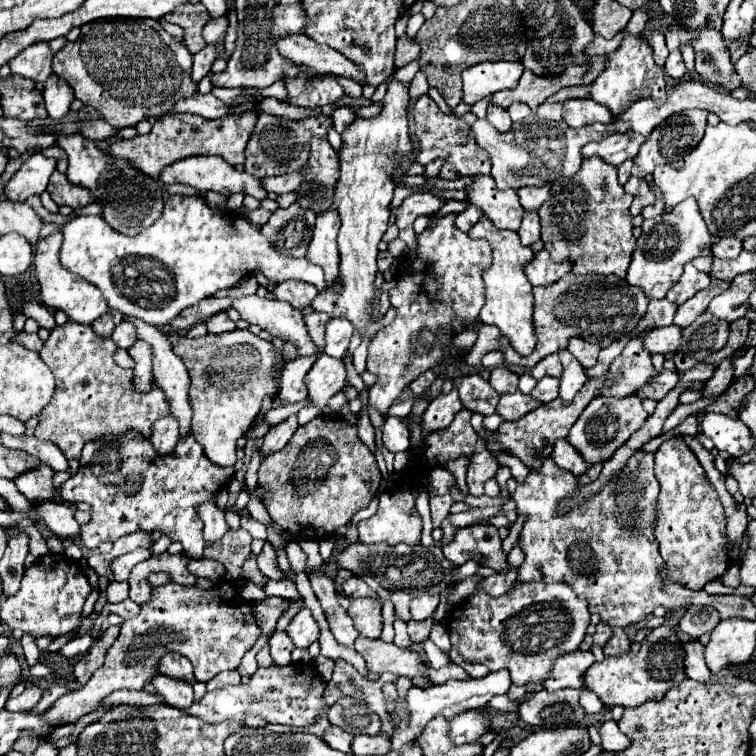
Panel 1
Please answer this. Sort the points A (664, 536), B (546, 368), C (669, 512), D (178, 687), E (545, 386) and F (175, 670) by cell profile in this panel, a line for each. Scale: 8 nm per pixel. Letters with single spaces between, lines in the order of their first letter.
A C
B
D
E
F

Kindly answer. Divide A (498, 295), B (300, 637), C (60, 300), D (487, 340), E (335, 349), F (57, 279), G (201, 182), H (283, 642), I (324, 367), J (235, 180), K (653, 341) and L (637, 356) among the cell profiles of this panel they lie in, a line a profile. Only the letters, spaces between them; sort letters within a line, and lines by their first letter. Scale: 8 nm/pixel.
A
B
C F
D
E
G J
H
I
K
L

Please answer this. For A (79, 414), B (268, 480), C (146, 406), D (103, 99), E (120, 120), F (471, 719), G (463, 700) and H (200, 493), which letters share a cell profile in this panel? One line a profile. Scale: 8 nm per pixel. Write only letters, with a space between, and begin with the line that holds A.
A C
B
D E
F
G
H

